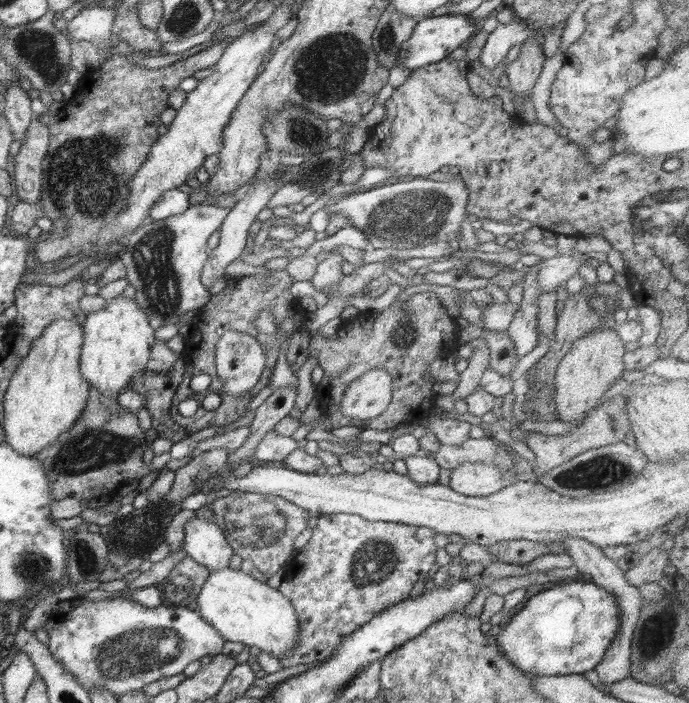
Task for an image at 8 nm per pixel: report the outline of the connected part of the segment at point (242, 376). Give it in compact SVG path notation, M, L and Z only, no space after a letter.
M228 329L216 346L217 374L223 392L231 396L248 394L259 382L266 352L255 336L242 329Z

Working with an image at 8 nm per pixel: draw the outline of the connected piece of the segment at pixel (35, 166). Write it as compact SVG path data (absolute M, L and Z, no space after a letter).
M34 118L25 142L14 157L14 184L20 201L39 202L43 182L43 161L49 155L49 131L39 118Z

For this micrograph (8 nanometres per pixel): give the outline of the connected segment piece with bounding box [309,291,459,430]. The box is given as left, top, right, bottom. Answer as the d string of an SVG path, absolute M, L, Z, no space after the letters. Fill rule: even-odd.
M434 292L415 293L404 301L389 305L383 311L364 311L354 319L342 320L333 335L312 335L309 349L318 354L317 364L324 371L320 384L316 385L315 398L318 398L322 415L330 418L334 428L356 426L359 430L388 430L399 424L417 423L432 414L438 395L433 391L435 380L430 378L430 374L425 375L423 368L430 366L436 358L455 355L459 339L454 329L456 323L440 304L440 300ZM374 368L386 370L392 375L392 399L387 409L380 416L367 421L344 415L339 409L342 392L347 390L354 379Z

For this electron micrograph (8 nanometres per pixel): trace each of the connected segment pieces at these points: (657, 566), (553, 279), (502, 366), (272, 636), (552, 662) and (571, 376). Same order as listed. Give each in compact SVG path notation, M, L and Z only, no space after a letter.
M652 545L648 554L639 563L625 572L626 581L638 588L649 582L659 582L665 576L664 568L671 564L667 551L662 551L657 545Z
M576 254L572 256L559 256L542 260L536 271L536 284L542 288L542 292L547 293L558 289L574 274L578 273L584 261L594 263L586 254Z
M484 329L482 334L490 350L489 368L495 370L502 376L514 371L516 366L521 365L520 356L514 348L512 339L506 331L496 332Z
M228 566L209 573L194 607L200 617L226 641L244 643L246 649L258 647L279 659L297 644L299 621L288 598L268 586L265 579L255 580L241 569Z
M589 578L552 586L528 600L526 606L513 618L507 617L503 630L496 637L504 657L516 668L528 675L560 676L583 674L594 669L603 659L614 636L621 629L621 611L613 594L591 582Z
M606 323L596 331L574 341L572 348L560 361L555 372L553 386L556 389L556 411L562 422L584 420L592 409L596 408L604 392L608 390L624 372L624 358L626 348L624 341L616 333L616 327Z

